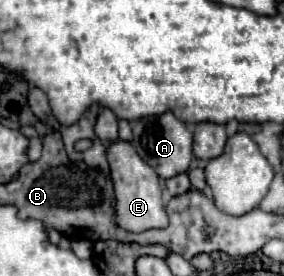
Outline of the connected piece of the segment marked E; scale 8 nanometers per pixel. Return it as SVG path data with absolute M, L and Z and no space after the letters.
M116 142L108 146L108 162L116 192L116 224L130 232L142 232L150 228L166 228L168 214L162 200L162 188L158 182L158 174L138 158L136 150L128 142Z

